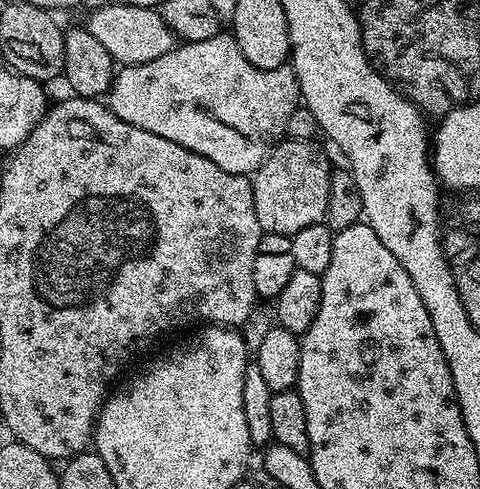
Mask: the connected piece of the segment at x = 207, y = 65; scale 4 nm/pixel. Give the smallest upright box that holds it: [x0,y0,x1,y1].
[109,32,300,175]

